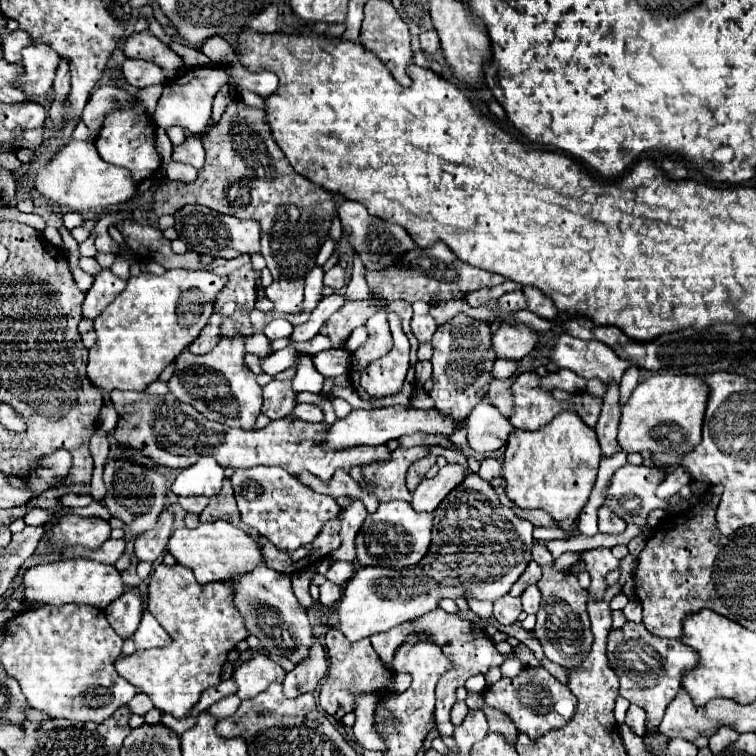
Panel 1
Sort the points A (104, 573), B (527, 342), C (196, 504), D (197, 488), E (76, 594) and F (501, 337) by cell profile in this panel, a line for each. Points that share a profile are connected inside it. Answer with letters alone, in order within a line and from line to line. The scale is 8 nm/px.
A E
B F
C
D

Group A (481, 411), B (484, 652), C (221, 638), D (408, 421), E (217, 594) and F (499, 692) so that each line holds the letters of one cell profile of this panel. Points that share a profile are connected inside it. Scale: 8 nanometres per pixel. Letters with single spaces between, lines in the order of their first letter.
A
B
C E
D
F

